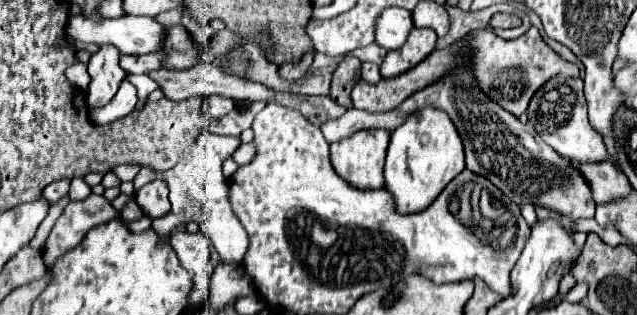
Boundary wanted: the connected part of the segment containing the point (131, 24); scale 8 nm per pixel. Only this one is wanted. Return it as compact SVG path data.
M72 16L66 26L66 34L78 42L86 44L114 44L120 54L130 54L130 56L140 56L140 54L150 54L162 48L164 36L166 36L166 26L156 22L150 16L122 16L116 20L104 20L104 22L94 22L84 16Z

